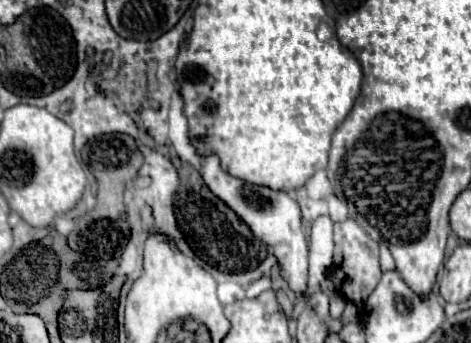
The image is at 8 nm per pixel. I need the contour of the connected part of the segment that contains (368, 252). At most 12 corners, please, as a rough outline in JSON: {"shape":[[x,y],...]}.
{"shape":[[336,222],[328,278],[348,302],[380,282],[378,242]]}

